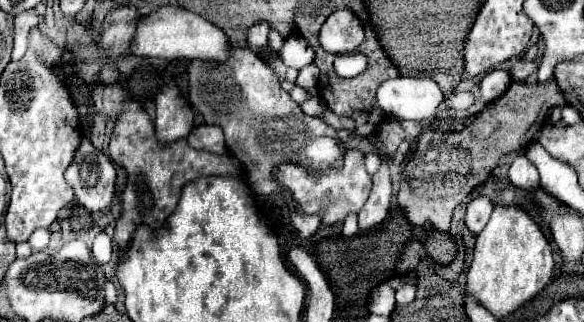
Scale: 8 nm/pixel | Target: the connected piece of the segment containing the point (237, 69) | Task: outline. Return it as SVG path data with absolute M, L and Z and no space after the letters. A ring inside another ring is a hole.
M231 47L231 57L225 63L209 63L195 59L189 65L189 79L191 79L189 83L191 103L197 109L203 109L207 123L223 127L229 151L243 163L243 169L247 171L251 181L251 189L257 195L281 191L281 185L275 179L275 165L281 163L301 165L301 155L305 154L305 168L317 173L336 167L337 161L344 155L337 131L329 127L321 117L305 115L301 107L291 99L291 95L281 87L279 75L269 65L265 65L251 49Z

